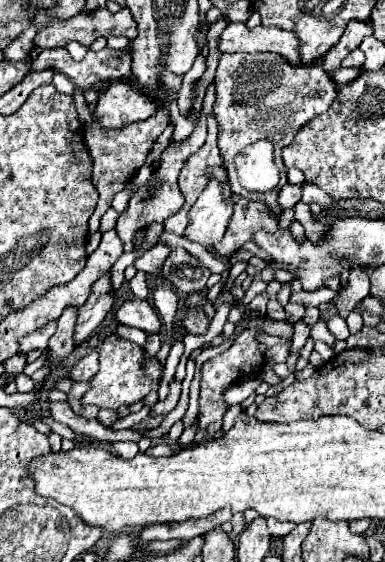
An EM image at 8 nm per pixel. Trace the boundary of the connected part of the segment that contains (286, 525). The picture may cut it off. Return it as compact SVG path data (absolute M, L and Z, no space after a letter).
M268 518L268 530L270 530L270 534L272 534L274 538L282 538L282 536L286 536L288 532L294 530L294 524L292 524L292 522L278 522L278 520Z

